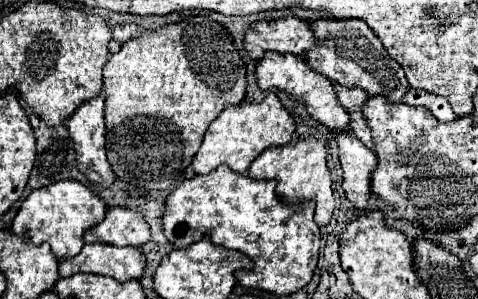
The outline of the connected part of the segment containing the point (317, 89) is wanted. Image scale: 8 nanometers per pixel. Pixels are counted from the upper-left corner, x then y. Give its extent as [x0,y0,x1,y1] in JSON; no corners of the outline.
[256,52,348,132]

